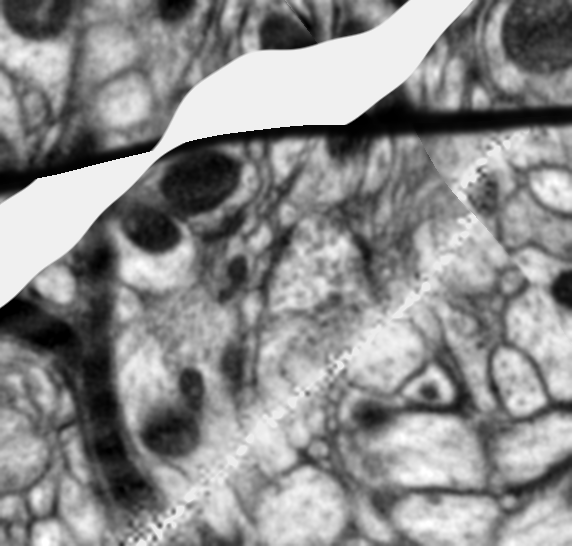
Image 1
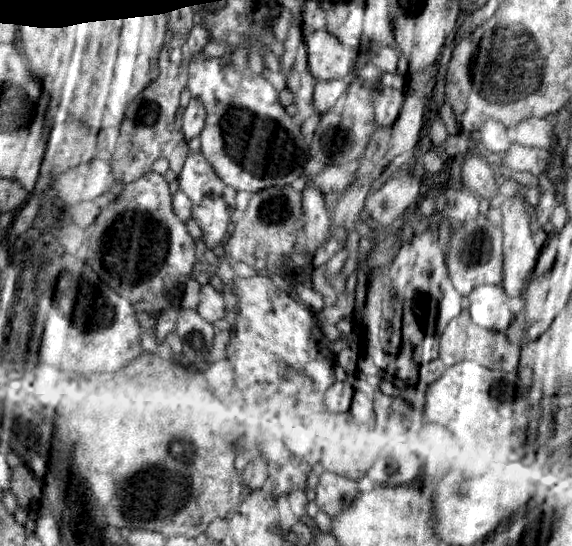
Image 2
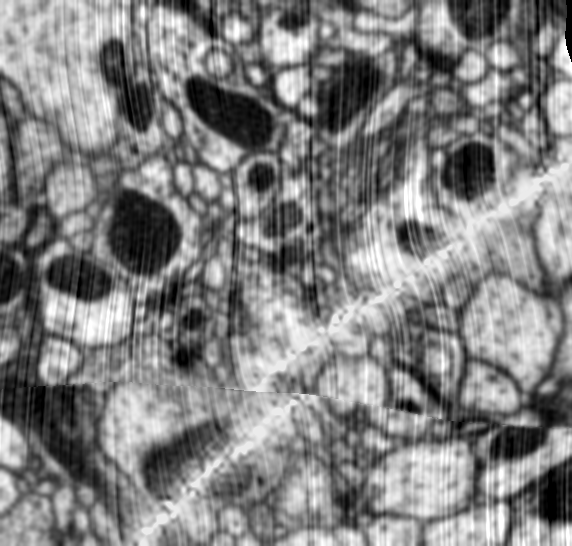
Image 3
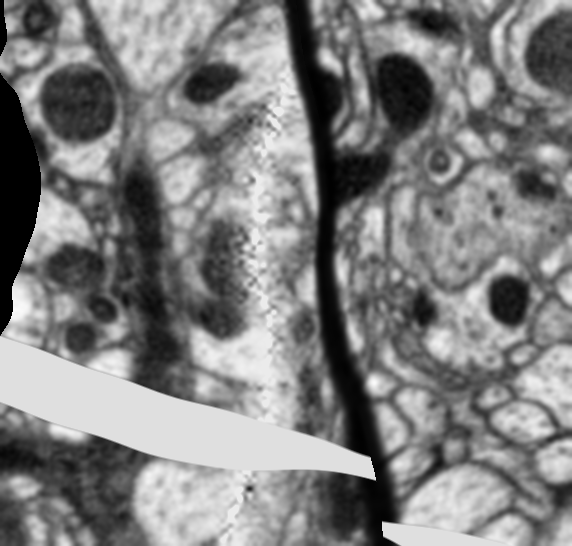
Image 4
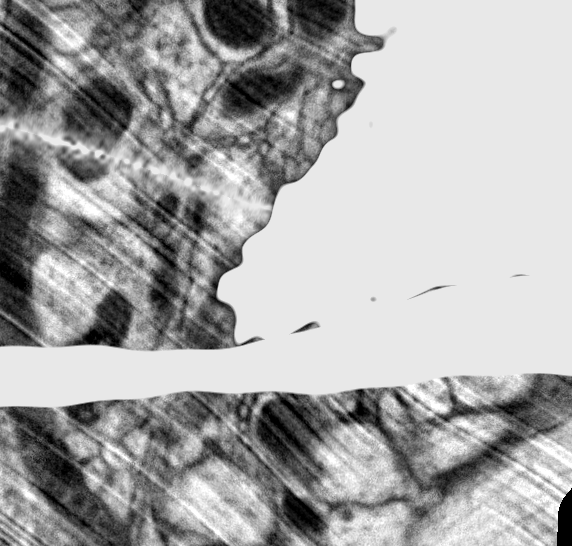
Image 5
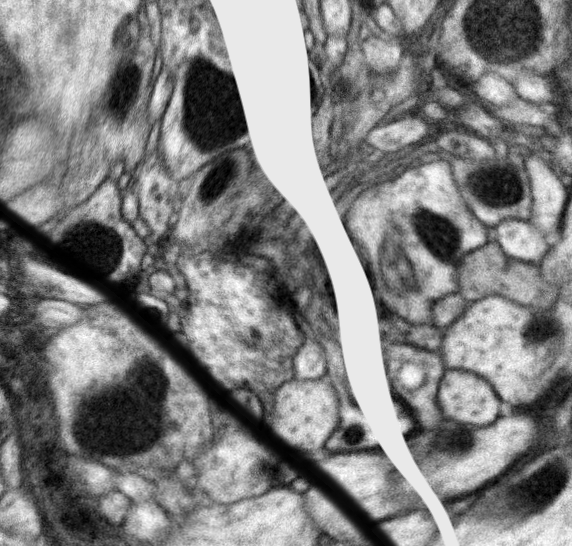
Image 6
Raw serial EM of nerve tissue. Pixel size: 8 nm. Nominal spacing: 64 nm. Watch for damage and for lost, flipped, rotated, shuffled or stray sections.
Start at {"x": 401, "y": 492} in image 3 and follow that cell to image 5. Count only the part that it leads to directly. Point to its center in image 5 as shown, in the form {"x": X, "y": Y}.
{"x": 355, "y": 463}

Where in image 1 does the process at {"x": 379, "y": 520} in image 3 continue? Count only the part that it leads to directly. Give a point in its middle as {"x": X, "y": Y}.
{"x": 372, "y": 525}

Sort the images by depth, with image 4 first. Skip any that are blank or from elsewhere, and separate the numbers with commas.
4, 5, 1, 2, 6, 3

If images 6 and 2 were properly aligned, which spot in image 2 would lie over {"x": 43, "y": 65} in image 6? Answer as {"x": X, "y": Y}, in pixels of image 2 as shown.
{"x": 66, "y": 95}

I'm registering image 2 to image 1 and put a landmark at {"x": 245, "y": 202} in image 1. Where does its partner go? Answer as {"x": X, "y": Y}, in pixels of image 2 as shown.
{"x": 182, "y": 272}

